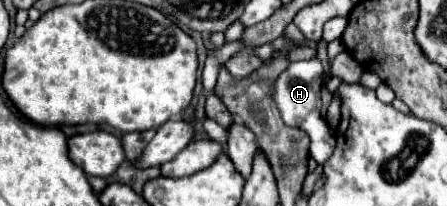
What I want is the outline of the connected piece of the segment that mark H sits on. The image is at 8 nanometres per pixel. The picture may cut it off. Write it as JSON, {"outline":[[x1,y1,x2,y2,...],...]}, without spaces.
{"outline":[[318,59,312,61,296,61,292,63,276,81,276,93,278,93,278,107,280,115,286,125,294,125,304,129,310,135,312,143,312,157,318,165,322,165,334,149,334,133,326,125,322,117,322,101,320,101,320,87,322,87,322,63]]}

